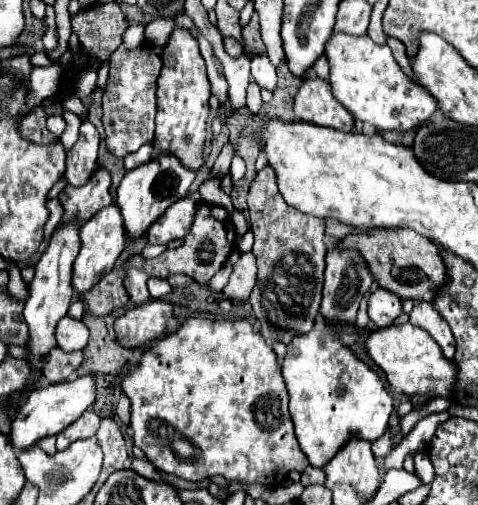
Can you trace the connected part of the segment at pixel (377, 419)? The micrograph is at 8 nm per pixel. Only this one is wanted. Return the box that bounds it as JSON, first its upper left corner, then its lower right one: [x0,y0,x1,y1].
[282,335,392,467]

